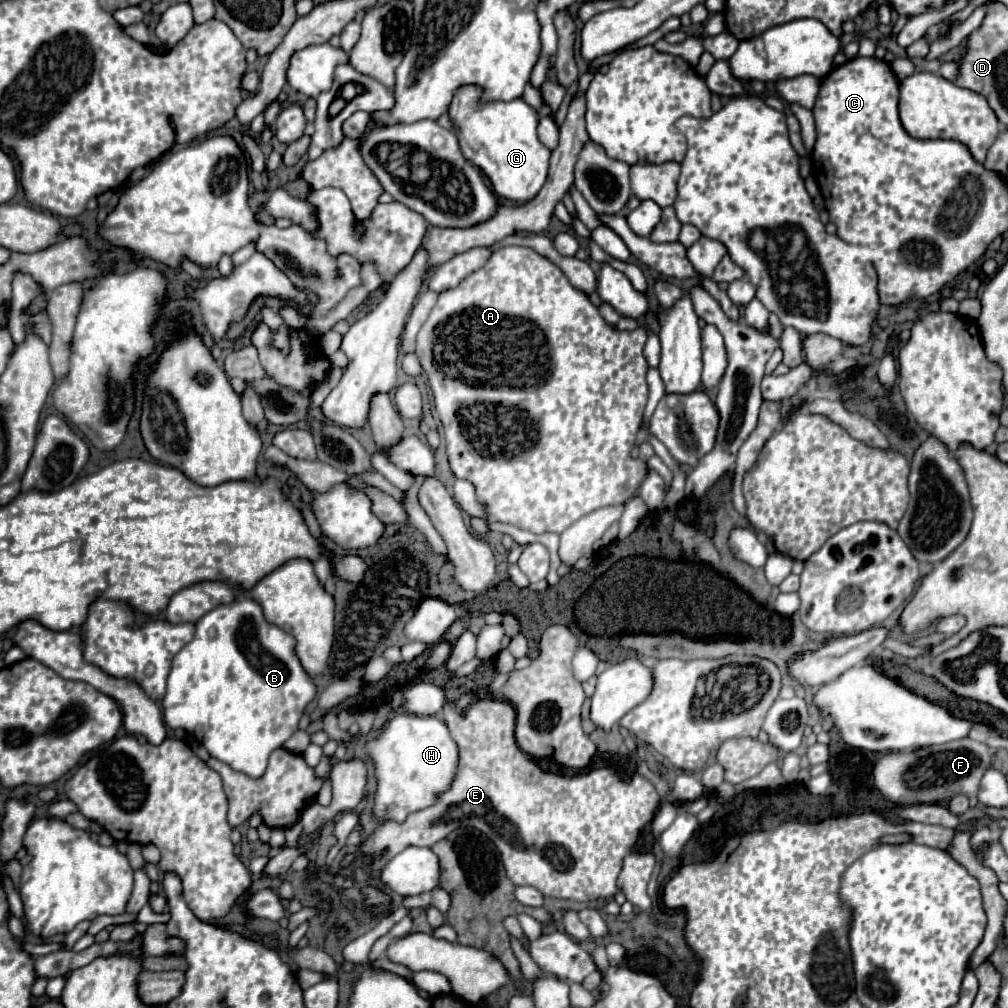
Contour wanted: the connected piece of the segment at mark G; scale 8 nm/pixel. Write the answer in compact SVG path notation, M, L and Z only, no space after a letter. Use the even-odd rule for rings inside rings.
M466 84L458 88L448 106L448 116L464 158L488 176L492 190L498 196L512 202L532 200L546 182L550 150L540 144L536 126L542 116L550 114L551 109L547 104L536 110L528 106L522 98L510 102L488 102L482 98L482 88L476 84Z

